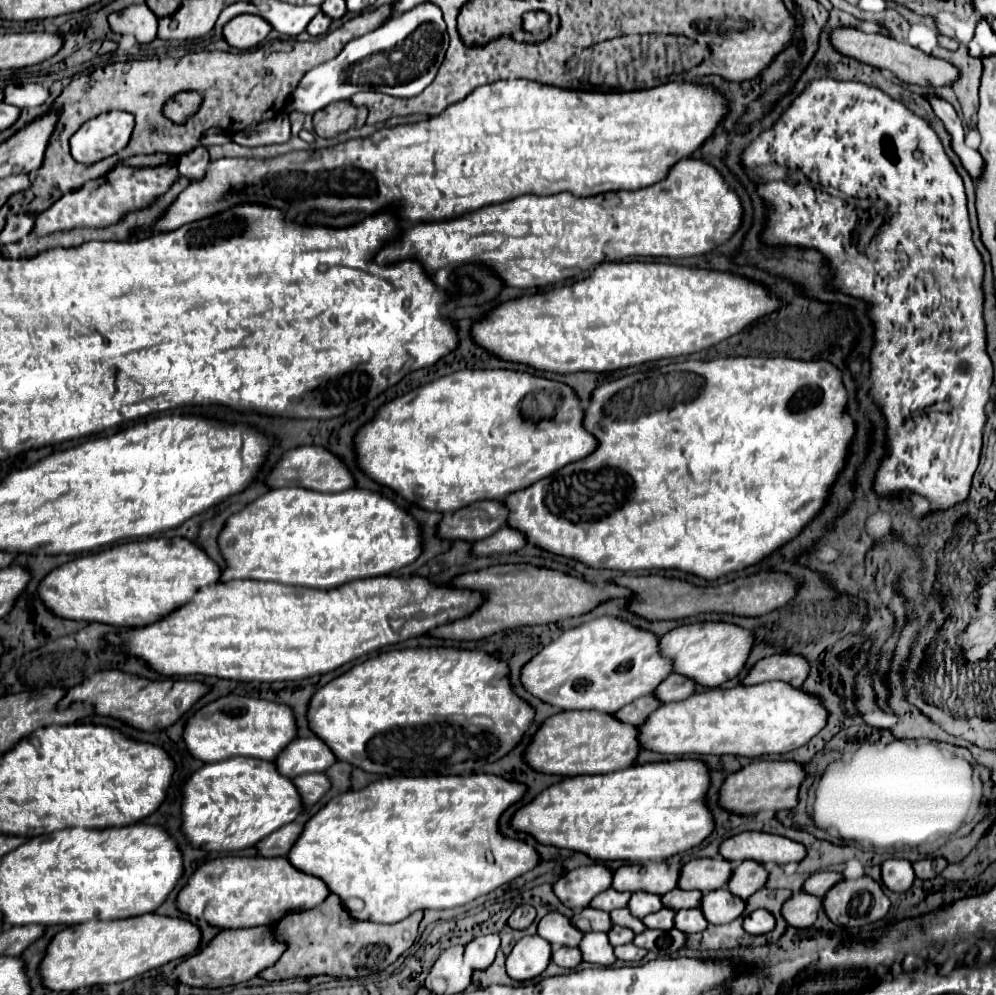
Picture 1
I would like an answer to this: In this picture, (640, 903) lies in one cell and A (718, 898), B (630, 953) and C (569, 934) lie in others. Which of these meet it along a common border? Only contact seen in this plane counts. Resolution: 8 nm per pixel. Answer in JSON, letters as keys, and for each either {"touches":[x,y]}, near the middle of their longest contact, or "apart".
{"A":"apart","B":"apart","C":"apart"}

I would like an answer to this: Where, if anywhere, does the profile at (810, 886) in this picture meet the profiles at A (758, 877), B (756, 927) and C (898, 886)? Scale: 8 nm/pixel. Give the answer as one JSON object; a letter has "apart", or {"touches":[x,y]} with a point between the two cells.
{"A":"apart","B":"apart","C":"apart"}

